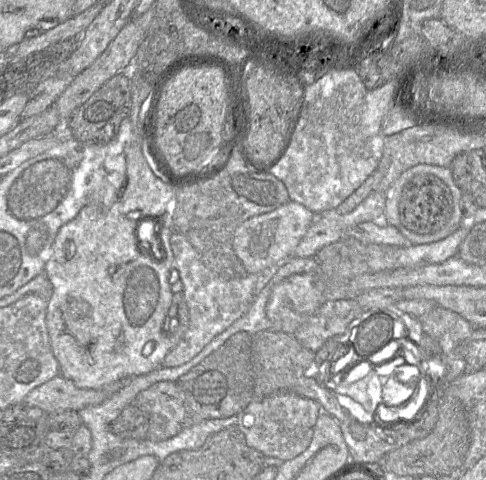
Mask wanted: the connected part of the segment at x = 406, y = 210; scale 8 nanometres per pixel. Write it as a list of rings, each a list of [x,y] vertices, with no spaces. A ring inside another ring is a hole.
[[[418,164],[416,166],[413,166],[407,170],[405,170],[391,185],[390,187],[385,191],[385,211],[384,211],[384,216],[386,218],[386,220],[388,221],[389,225],[392,225],[396,228],[398,228],[398,230],[413,244],[413,245],[419,245],[419,244],[428,244],[428,243],[433,243],[433,242],[437,242],[439,240],[442,240],[444,238],[446,238],[447,236],[451,235],[452,233],[454,233],[456,230],[458,230],[461,226],[463,226],[465,223],[469,223],[469,222],[464,222],[463,221],[463,217],[462,217],[462,213],[461,213],[461,208],[460,208],[460,199],[462,197],[462,190],[456,185],[456,183],[454,182],[453,179],[453,173],[451,171],[450,167],[442,167],[442,166],[438,166],[438,165],[429,165],[429,164]]]

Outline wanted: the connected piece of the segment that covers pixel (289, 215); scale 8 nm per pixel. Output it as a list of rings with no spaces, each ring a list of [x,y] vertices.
[[[290,200],[271,212],[254,216],[241,223],[234,232],[233,250],[248,274],[273,271],[286,259],[294,256],[296,247],[315,218],[315,213]]]

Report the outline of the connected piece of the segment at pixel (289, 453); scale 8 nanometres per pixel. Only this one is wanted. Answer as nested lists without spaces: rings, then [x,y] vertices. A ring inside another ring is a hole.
[[[277,393],[264,399],[254,399],[249,403],[237,415],[237,427],[250,447],[264,456],[286,461],[297,457],[308,448],[321,412],[321,406],[310,398],[296,393]]]

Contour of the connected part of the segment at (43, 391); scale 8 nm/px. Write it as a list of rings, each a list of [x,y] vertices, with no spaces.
[[[58,375],[34,388],[24,399],[28,407],[38,407],[46,413],[66,410],[80,411],[85,407],[104,402],[116,391],[125,387],[130,379],[121,379],[100,389],[83,389]]]

